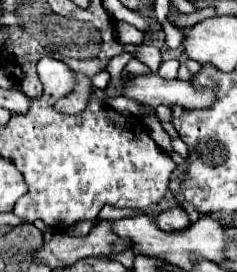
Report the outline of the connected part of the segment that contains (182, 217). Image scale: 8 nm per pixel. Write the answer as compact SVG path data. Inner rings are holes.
M171 207L171 209L159 211L155 223L157 223L159 229L163 229L163 231L179 231L179 229L185 229L191 221L189 221L187 213L185 213L181 207Z

